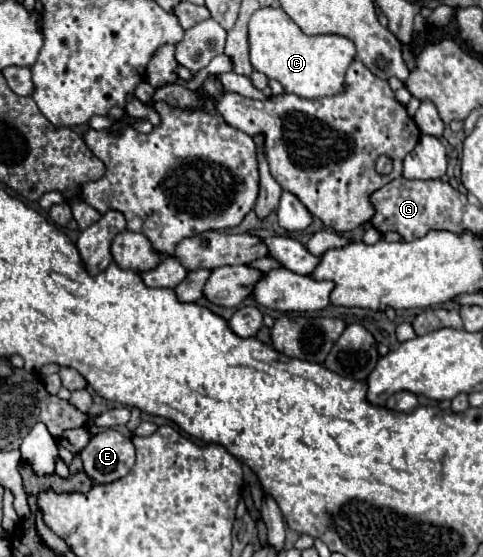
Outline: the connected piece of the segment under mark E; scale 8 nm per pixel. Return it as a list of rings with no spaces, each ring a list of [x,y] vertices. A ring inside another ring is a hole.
[[[106,429],[92,437],[82,449],[82,463],[86,475],[90,475],[94,483],[112,483],[132,469],[134,455],[136,449],[128,437]]]

